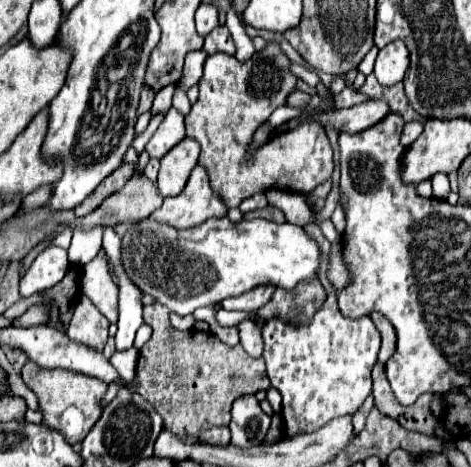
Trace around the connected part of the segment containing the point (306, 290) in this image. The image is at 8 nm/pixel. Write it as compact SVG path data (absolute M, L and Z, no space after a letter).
M318 279L308 281L306 285L298 285L292 291L276 289L272 299L258 311L258 317L270 319L280 317L286 323L292 325L304 325L308 323L314 313L322 307L326 301L326 289Z

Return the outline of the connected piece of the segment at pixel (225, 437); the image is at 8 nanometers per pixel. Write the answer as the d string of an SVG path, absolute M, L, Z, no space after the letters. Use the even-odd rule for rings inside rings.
M212 427L208 431L204 431L202 435L202 441L208 443L208 445L228 445L230 443L230 433L228 433L228 427Z

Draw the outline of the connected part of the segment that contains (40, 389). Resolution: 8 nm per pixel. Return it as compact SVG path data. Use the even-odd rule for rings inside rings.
M28 361L22 367L22 377L24 377L24 383L36 393L38 405L44 411L44 423L48 427L60 431L60 415L70 405L76 405L84 413L84 417L86 417L84 433L88 433L94 427L94 423L100 419L100 415L102 415L102 399L104 399L106 389L108 389L108 385L104 381L100 381L96 377L82 375L82 373L66 371L66 369L50 369L50 371L48 369L40 369L32 361Z

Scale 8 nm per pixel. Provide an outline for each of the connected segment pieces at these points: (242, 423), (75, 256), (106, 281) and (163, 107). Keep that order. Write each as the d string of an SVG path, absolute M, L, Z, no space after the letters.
M242 395L232 403L232 421L228 427L236 447L252 447L262 443L270 427L270 417L260 409L254 395Z
M94 227L88 231L76 229L68 249L68 259L72 265L84 267L96 255L98 247L102 247L102 227Z
M100 249L98 255L82 269L82 293L100 309L100 313L110 323L116 323L118 289L108 269L108 259L104 249Z
M166 85L166 87L162 87L162 89L156 93L154 103L152 103L152 115L154 115L154 113L160 113L160 111L166 113L166 111L170 109L174 91L176 91L176 85Z

